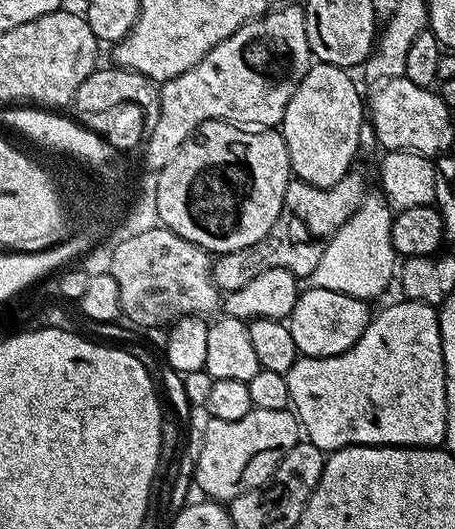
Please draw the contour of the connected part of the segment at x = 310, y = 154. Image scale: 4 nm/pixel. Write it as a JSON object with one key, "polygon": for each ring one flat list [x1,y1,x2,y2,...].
{"polygon":[[313,62,288,101,280,132,288,147,291,172,297,180,327,189,343,180,360,151,366,123,366,103,347,70]]}

